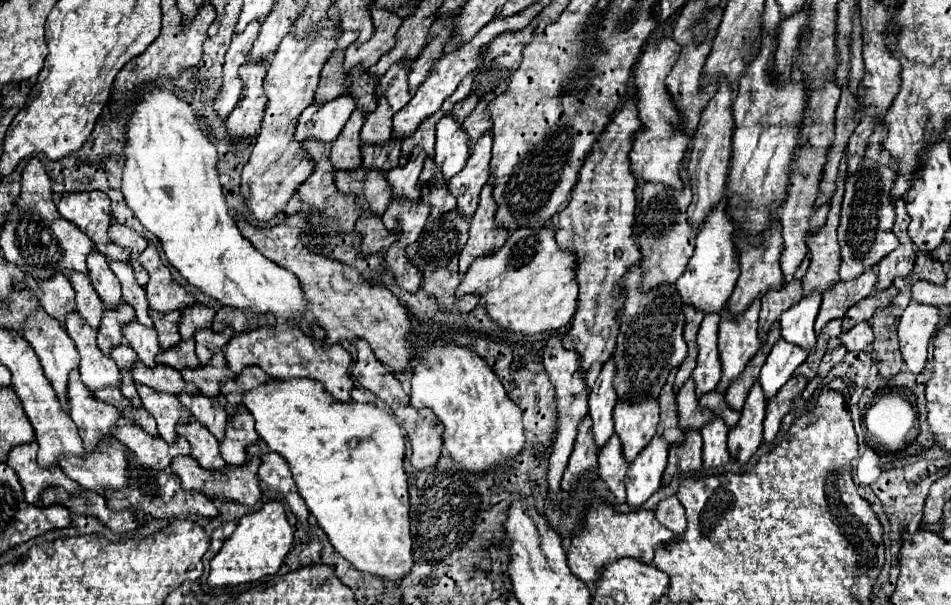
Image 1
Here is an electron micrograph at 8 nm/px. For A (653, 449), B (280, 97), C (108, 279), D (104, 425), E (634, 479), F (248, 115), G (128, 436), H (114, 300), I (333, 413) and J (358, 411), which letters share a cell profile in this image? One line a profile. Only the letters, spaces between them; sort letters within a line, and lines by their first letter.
A E
B
C H
D
F
G
I J

